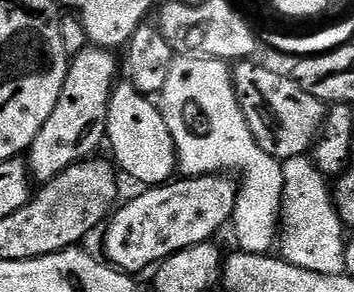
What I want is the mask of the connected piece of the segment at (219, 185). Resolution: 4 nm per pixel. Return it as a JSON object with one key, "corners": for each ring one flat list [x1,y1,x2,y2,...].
{"corners":[[204,174,175,178,166,184,144,187,142,191,140,196,133,197,127,205,124,203,110,217,103,233,102,255,107,263,114,264,116,268,122,268,128,274,140,274,139,272,145,271,147,267,150,269,152,266,168,260,173,254,177,254,189,246,214,241,215,235,226,224,228,227,232,223,235,207,239,201,239,186,236,177,231,174]]}

